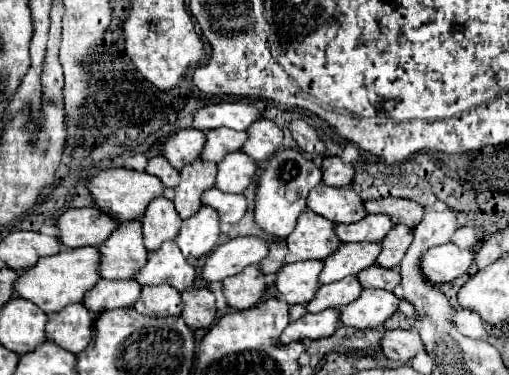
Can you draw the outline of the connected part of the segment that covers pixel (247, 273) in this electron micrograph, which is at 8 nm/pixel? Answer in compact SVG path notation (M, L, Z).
M247 266L235 276L229 276L223 280L223 294L231 308L245 310L255 306L263 292L267 290L267 282L263 272L257 266Z

